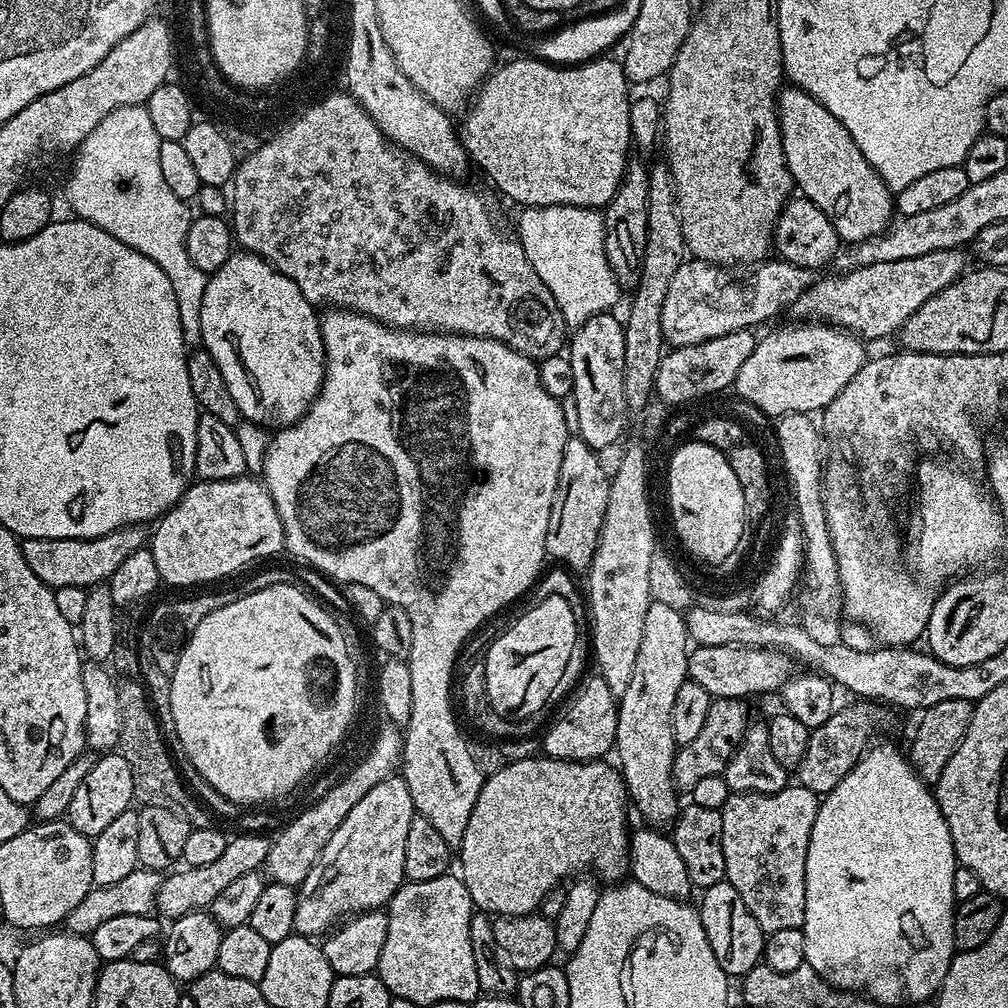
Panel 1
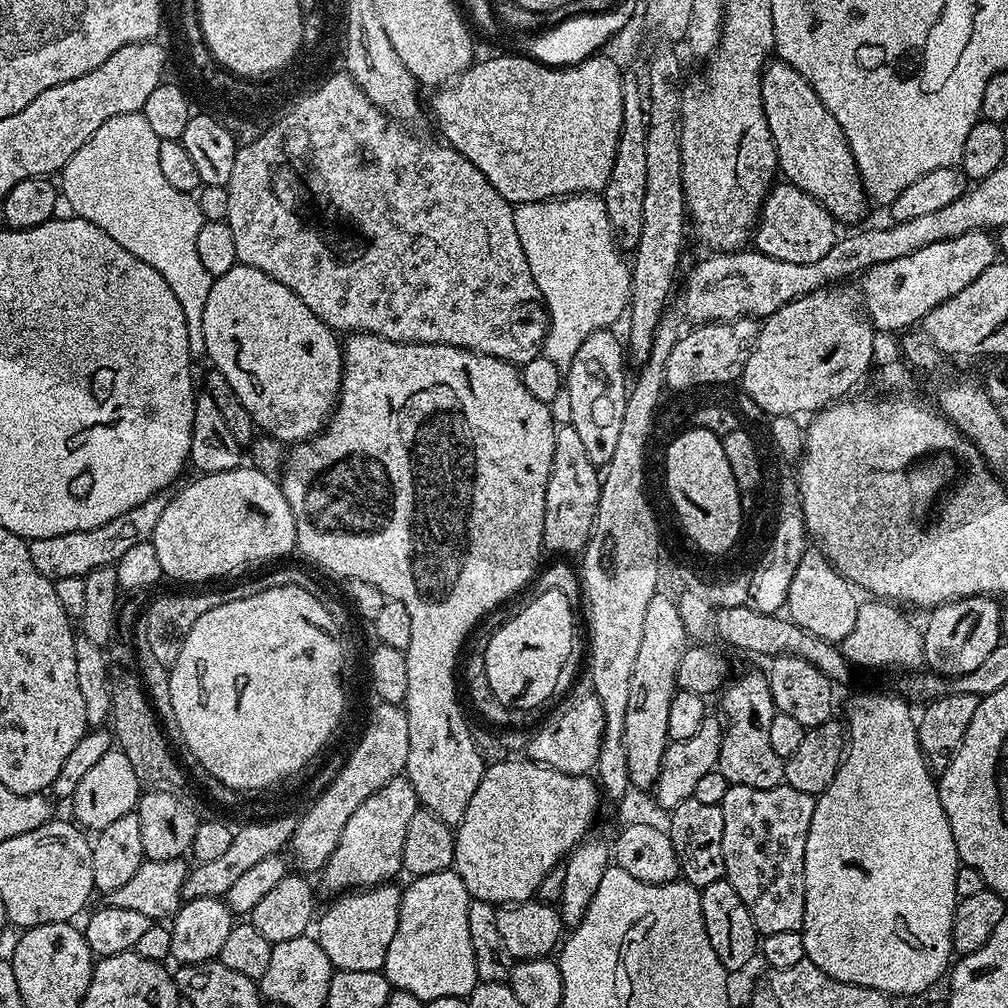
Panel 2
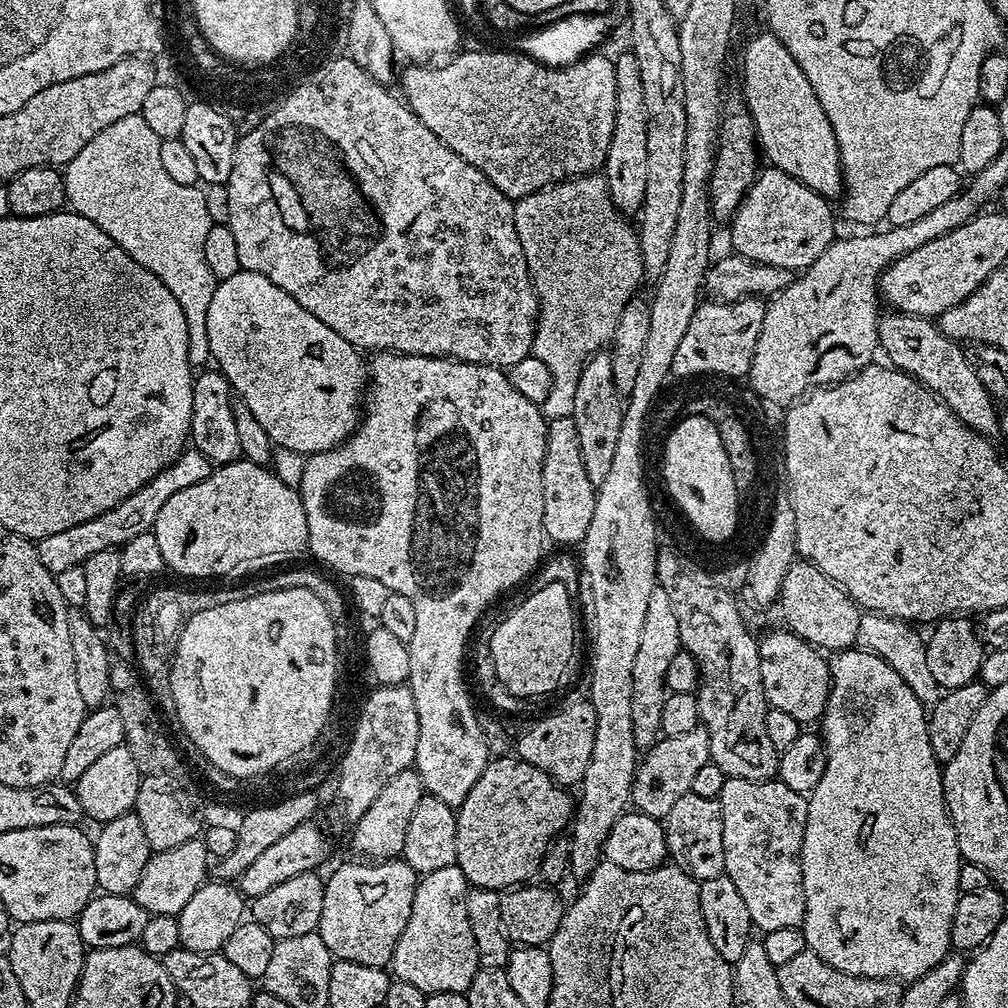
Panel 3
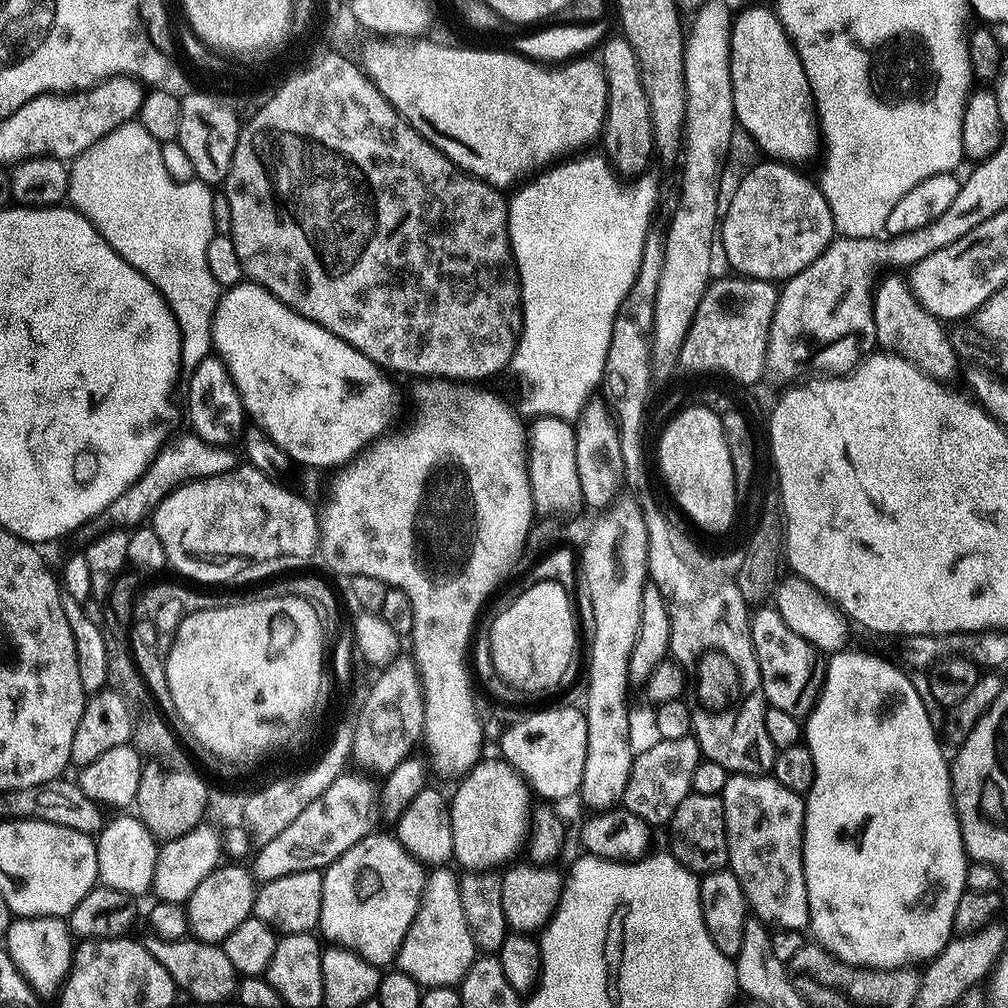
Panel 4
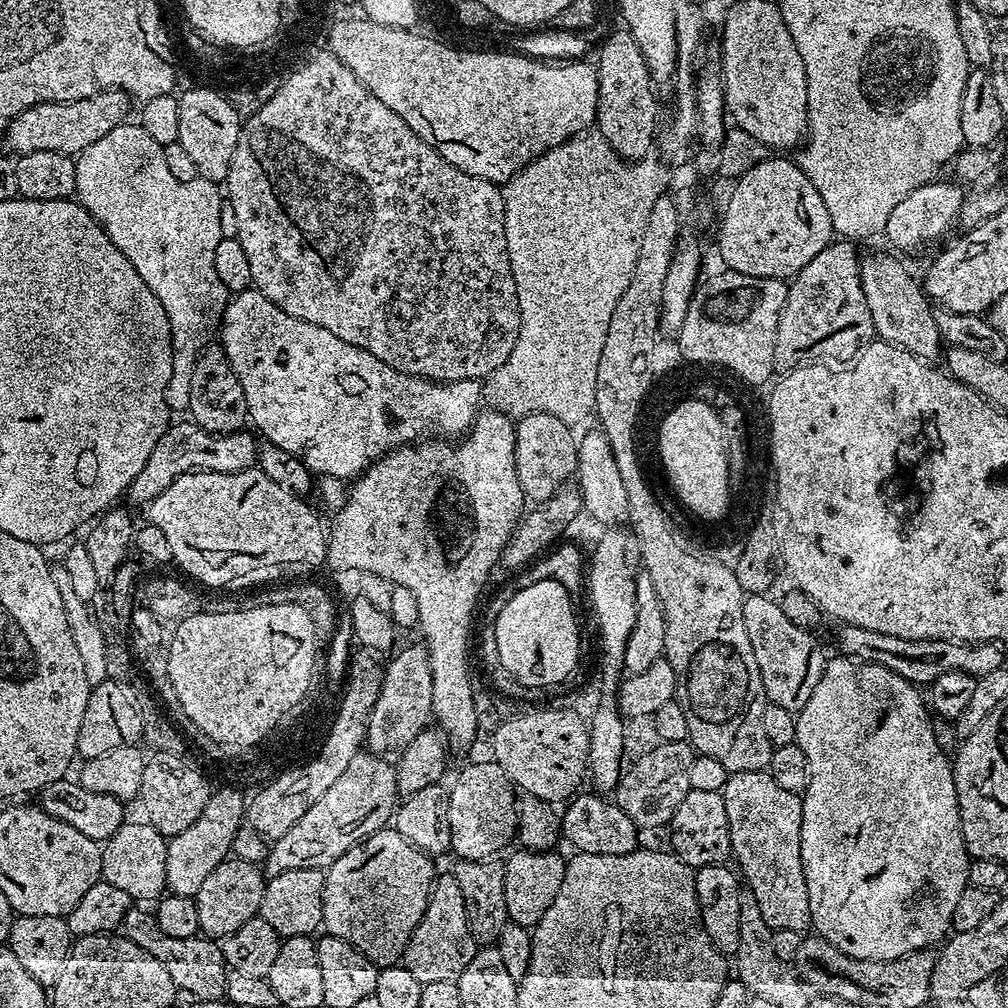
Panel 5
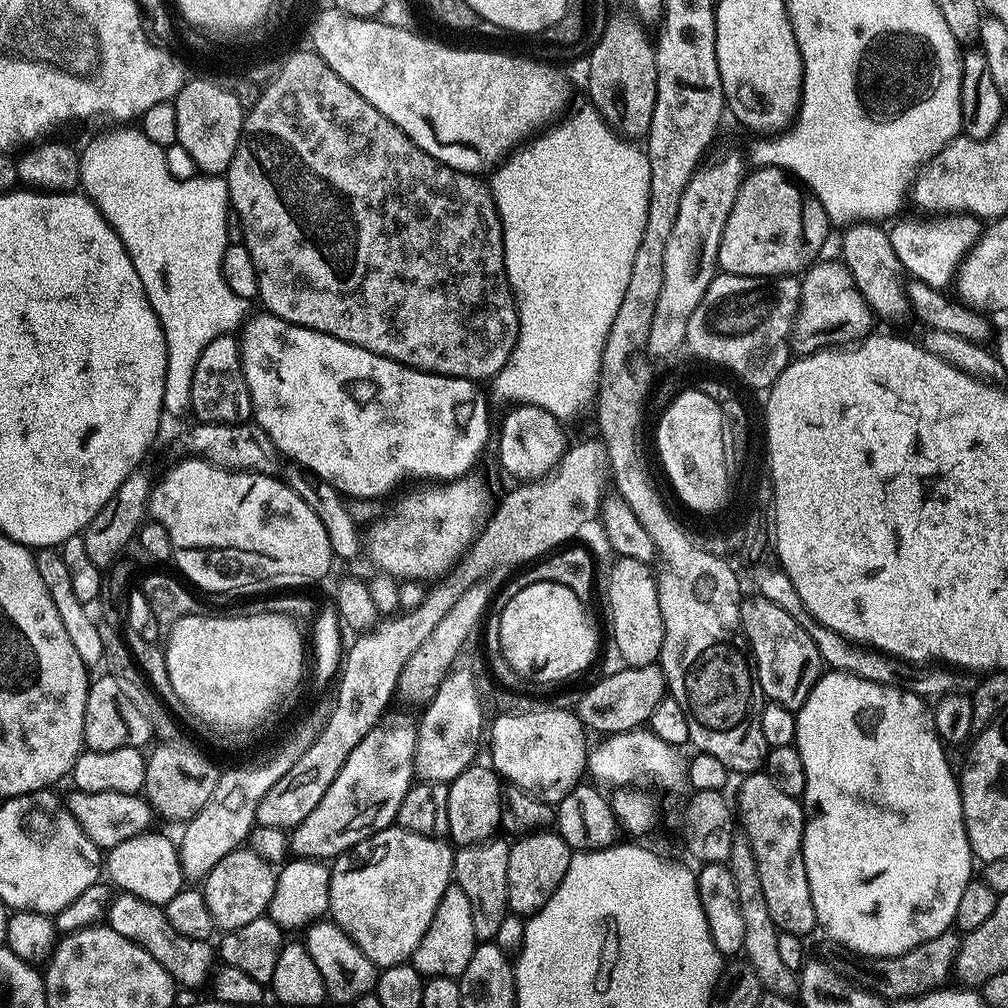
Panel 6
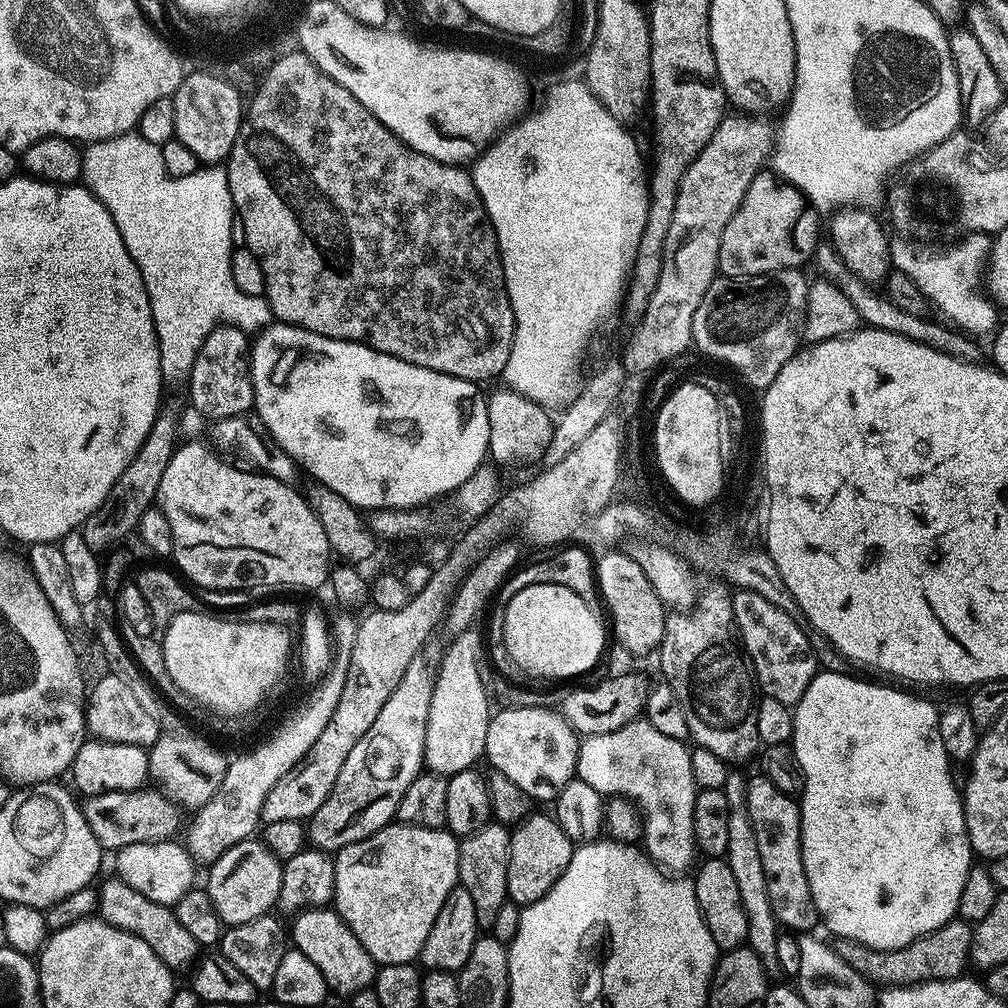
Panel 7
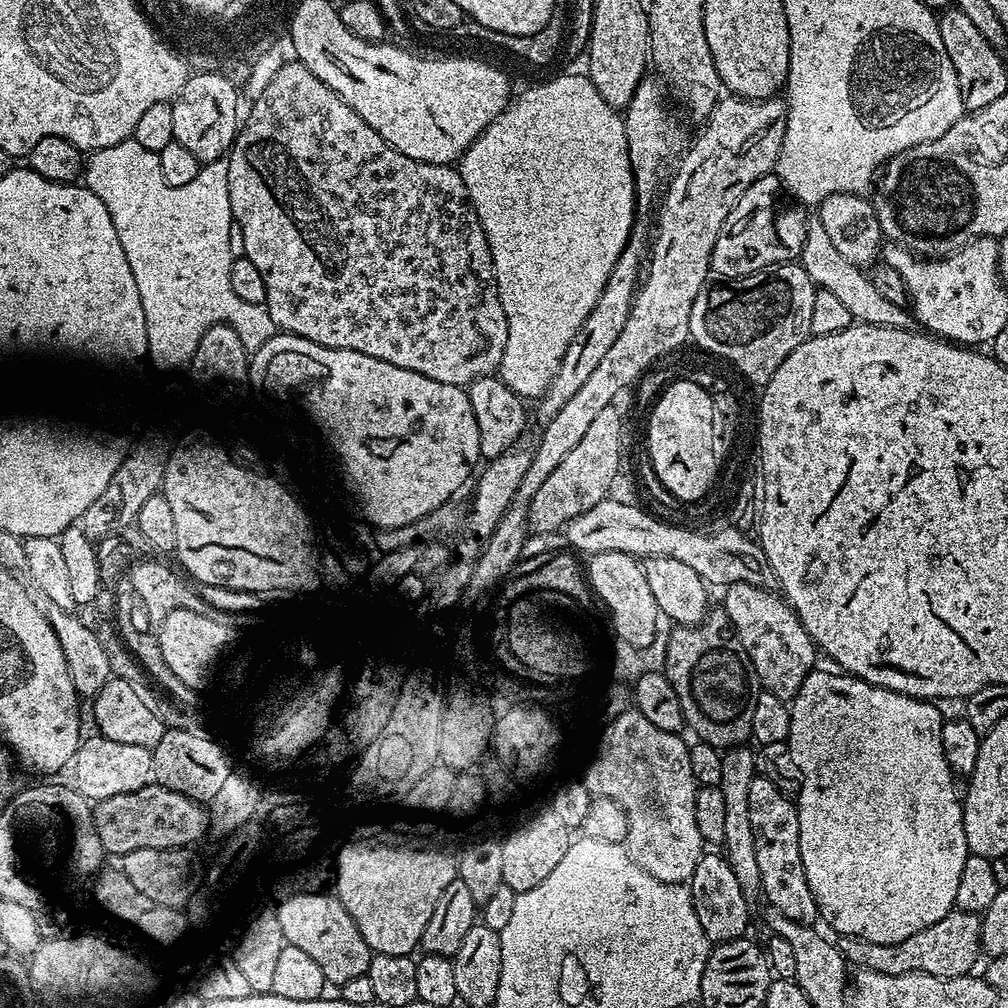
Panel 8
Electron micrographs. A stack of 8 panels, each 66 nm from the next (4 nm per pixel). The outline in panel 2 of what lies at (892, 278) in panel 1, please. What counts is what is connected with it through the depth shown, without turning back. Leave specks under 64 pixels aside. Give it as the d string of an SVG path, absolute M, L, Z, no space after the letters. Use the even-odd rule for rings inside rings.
M987 231L971 232L958 238L934 242L930 246L922 246L922 250L914 250L914 254L875 264L863 273L859 277L858 296L873 329L880 334L903 333L919 325L924 316L934 310L934 306L942 306L942 302L954 298L960 290L966 290L966 286L970 286L978 274L997 263L997 241L988 236L991 235Z

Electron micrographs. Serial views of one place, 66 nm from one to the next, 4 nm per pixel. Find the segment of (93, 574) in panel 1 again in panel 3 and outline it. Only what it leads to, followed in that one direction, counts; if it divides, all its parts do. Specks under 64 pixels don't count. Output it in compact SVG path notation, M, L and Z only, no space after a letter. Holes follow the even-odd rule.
M185 447L179 458L170 466L166 466L146 486L142 486L130 498L118 502L110 510L106 510L98 518L90 518L78 526L70 526L70 530L62 530L58 534L50 534L42 538L37 544L38 558L42 558L42 566L52 573L62 570L79 568L90 558L90 554L98 554L98 550L121 549L130 538L138 538L138 534L146 534L156 527L158 510L166 506L170 494L178 494L178 490L186 490L186 486L194 486L202 478L212 473L214 465L198 449Z

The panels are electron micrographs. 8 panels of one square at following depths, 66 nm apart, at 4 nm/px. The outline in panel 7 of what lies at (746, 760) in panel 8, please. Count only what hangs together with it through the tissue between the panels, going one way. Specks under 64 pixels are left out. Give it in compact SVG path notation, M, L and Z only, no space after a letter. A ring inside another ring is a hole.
M736 774L729 775L726 791L728 793L728 833L726 842L728 850L726 859L730 871L734 873L734 883L738 885L738 894L742 898L742 910L746 910L748 923L747 947L754 950L765 969L772 970L777 967L778 938L780 932L776 922L776 915L770 906L770 894L766 890L766 874L762 870L762 854L758 854L758 842L754 838L754 828L748 817L748 809L744 807L745 785L740 784Z

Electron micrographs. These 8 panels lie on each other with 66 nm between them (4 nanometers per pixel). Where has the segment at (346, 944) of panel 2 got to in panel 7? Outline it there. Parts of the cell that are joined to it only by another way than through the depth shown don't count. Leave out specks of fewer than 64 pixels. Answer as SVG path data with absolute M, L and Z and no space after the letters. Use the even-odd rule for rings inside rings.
M399 822L390 823L382 830L370 834L370 838L354 842L335 853L336 873L334 874L334 890L336 894L334 897L334 911L346 922L346 926L350 926L350 930L354 930L354 938L358 938L358 942L362 942L362 946L366 946L366 954L370 954L370 958L376 965L410 964L419 961L422 946L430 934L430 926L434 926L434 918L438 918L438 910L442 910L446 898L452 893L453 888L457 887L460 879L458 874L459 853L460 840L444 828L423 828L422 826Z

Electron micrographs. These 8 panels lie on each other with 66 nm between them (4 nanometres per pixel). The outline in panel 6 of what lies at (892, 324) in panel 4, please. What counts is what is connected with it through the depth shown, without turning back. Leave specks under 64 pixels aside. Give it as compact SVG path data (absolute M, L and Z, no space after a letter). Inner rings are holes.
M875 223L855 224L843 229L844 256L842 262L847 265L856 283L856 289L868 303L869 308L877 317L884 320L900 320L904 315L909 315L910 303L905 277L900 277L904 272L904 264L896 253L893 237L883 227Z

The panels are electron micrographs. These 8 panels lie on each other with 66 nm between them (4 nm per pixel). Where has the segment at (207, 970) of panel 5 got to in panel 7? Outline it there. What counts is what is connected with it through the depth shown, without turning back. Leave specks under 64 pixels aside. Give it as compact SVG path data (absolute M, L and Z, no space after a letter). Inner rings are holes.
M119 878L111 879L100 888L99 919L118 930L126 930L142 938L142 942L146 942L146 946L150 946L150 950L154 950L154 954L158 954L158 958L162 958L164 965L171 968L173 973L181 974L180 972L186 971L192 963L195 965L201 959L202 945L194 942L193 936L183 929L169 905L154 902L146 898L146 894L138 894L138 890Z

